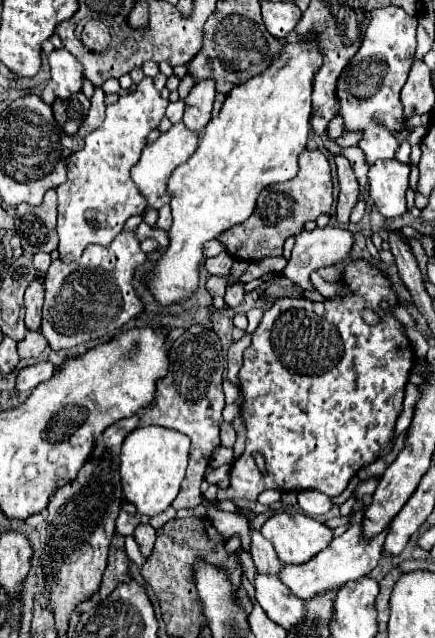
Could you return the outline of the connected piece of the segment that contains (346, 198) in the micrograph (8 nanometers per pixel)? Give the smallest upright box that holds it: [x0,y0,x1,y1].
[335,155,359,223]

